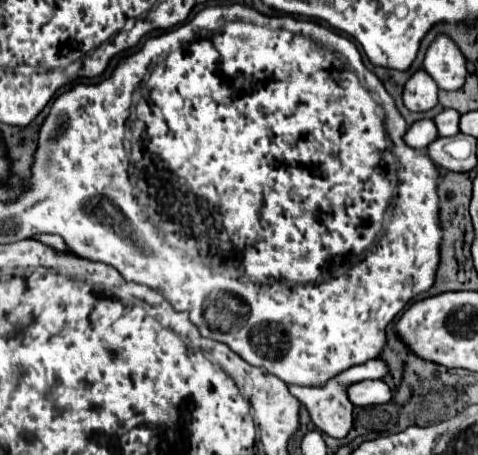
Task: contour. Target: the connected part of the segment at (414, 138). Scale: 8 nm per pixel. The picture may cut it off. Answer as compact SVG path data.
M432 119L416 121L404 135L404 141L414 149L426 149L434 139L438 139L438 129Z

